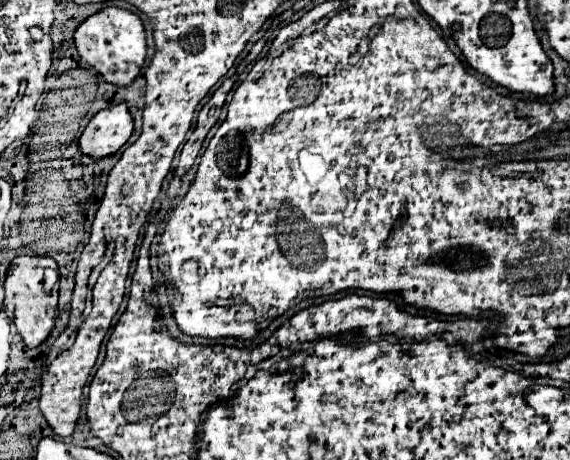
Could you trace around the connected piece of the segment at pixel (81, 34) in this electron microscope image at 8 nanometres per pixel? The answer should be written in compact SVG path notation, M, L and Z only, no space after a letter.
M103 8L89 16L75 32L75 46L79 56L89 62L107 82L117 86L127 86L141 72L141 66L147 56L147 36L143 20L121 8Z

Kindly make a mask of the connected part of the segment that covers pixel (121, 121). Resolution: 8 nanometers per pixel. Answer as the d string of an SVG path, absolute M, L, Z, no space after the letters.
M117 104L113 108L97 112L79 138L79 148L83 154L93 158L103 158L115 154L131 136L133 118L127 104Z

